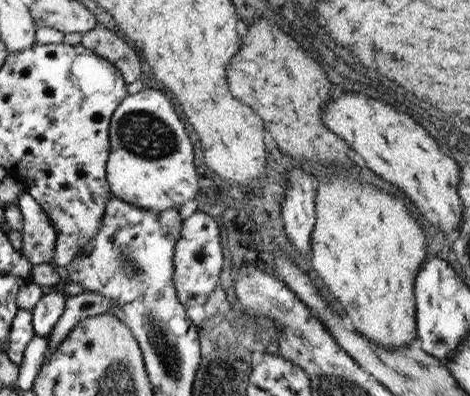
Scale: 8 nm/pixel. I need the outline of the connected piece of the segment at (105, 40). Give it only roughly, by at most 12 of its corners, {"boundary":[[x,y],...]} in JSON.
{"boundary":[[96,25],[80,45],[119,69],[126,85],[140,59],[114,32]]}

